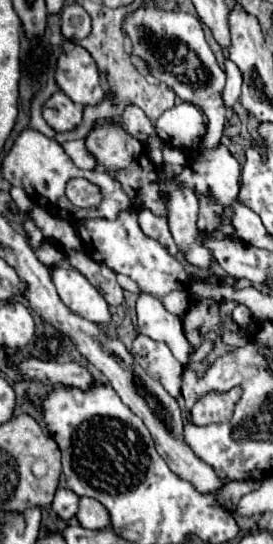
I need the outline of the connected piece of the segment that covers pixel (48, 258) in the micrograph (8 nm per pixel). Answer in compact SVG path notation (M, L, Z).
M55 245L41 247L41 251L35 251L35 255L37 255L37 257L39 257L39 261L43 261L47 267L53 267L57 261L61 261L61 259L63 259L61 249L57 249Z

